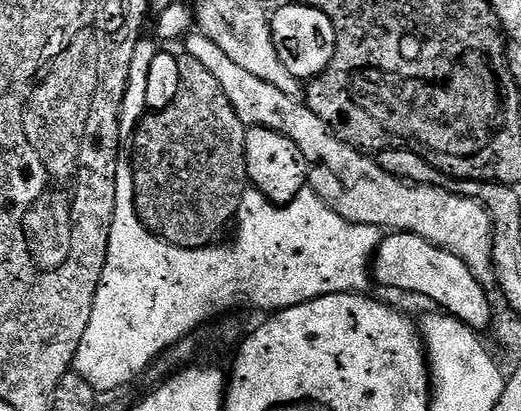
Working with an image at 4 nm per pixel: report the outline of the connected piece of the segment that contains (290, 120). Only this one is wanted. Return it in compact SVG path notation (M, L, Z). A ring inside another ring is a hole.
M193 33L184 40L183 46L184 54L195 57L195 61L203 61L203 65L207 65L208 71L215 76L215 81L223 85L223 93L227 93L231 109L235 109L246 128L266 127L275 133L283 133L283 137L291 137L291 141L299 145L303 157L307 157L309 162L308 186L332 211L339 213L339 217L359 225L375 225L393 233L415 233L437 247L445 247L451 253L455 253L455 257L459 257L463 265L467 265L467 269L471 269L471 273L475 273L477 280L487 289L496 284L497 278L493 272L493 222L487 209L478 199L447 193L447 189L442 187L423 187L406 183L404 179L396 179L377 164L376 158L370 157L364 151L356 151L354 147L332 134L329 126L300 98L283 93L283 89L275 89L275 85L267 85L267 81L262 81L252 73L247 73L247 69L235 65L235 61L231 61L231 57L227 57L227 53L223 53L223 49L219 49L219 45L211 41L211 37Z

